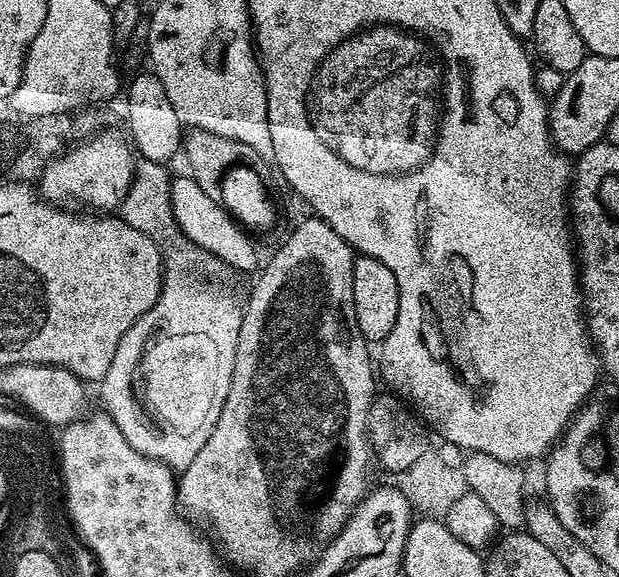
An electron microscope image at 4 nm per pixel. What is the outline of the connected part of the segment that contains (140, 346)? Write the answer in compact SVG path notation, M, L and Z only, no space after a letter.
M140 160L137 172L131 181L129 191L121 206L121 216L137 231L154 237L161 243L165 272L163 275L163 292L159 294L157 303L145 315L121 335L121 343L117 343L117 355L113 355L113 364L129 365L133 369L131 375L131 395L147 421L161 433L161 441L165 441L167 449L177 449L175 453L159 453L161 461L176 471L187 468L187 464L205 447L213 427L217 427L217 419L221 419L221 407L225 407L225 399L229 395L229 387L233 379L233 363L239 346L239 332L243 322L243 311L240 302L235 302L227 293L222 293L215 285L203 285L206 273L224 271L225 265L211 253L197 247L184 237L171 210L172 174L167 174L168 166L157 161Z

